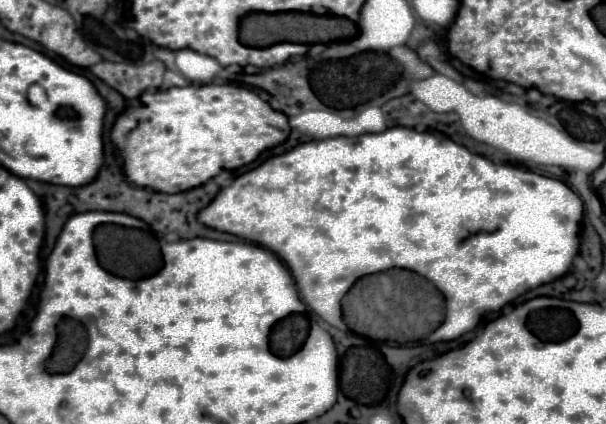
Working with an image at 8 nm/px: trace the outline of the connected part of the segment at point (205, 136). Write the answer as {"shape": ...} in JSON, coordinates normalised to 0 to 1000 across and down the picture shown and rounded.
{"shape":[[[310,200],[274,215],[238,215],[228,248],[208,252],[182,309],[188,347],[205,370],[205,413],[224,441],[297,455],[337,436],[363,403],[416,384],[436,351],[479,318],[469,267],[452,262],[419,215],[399,200]]]}

